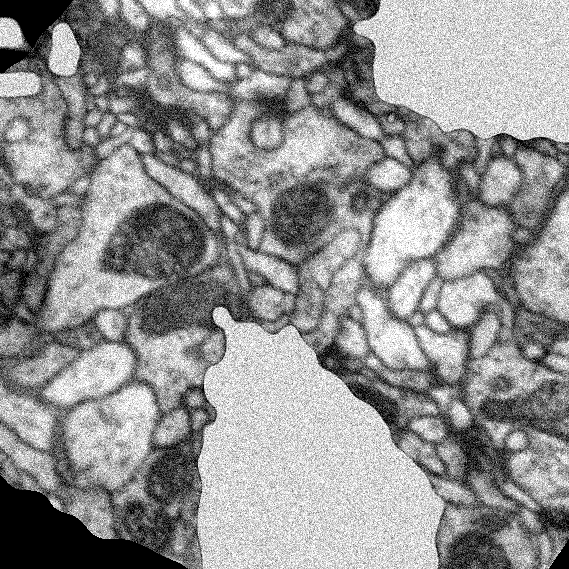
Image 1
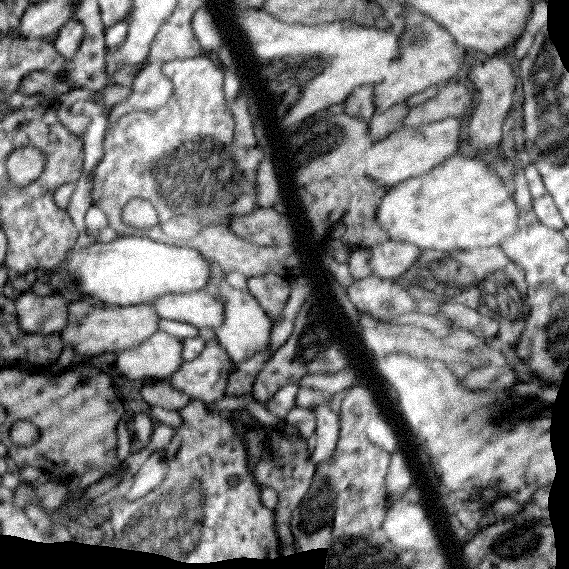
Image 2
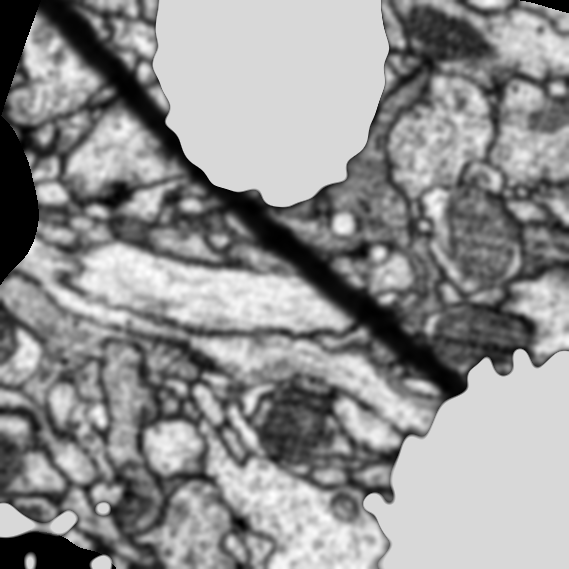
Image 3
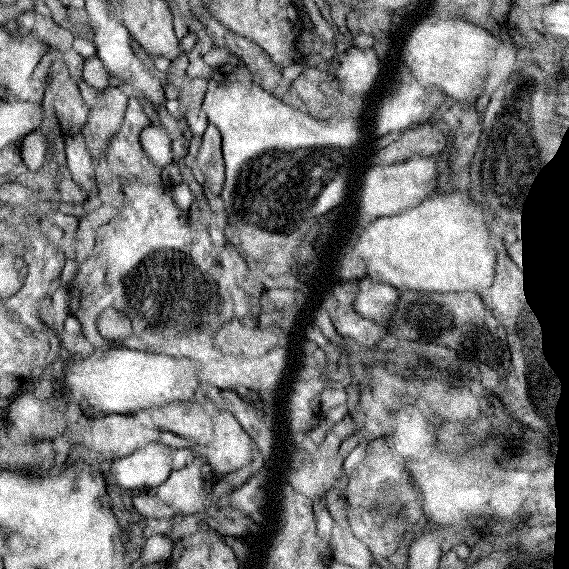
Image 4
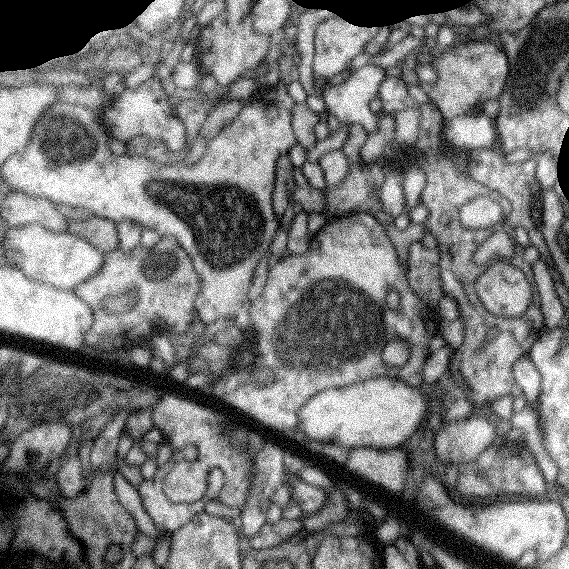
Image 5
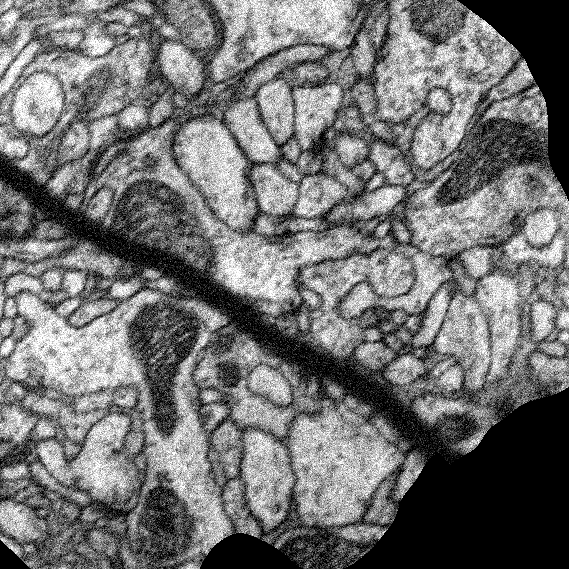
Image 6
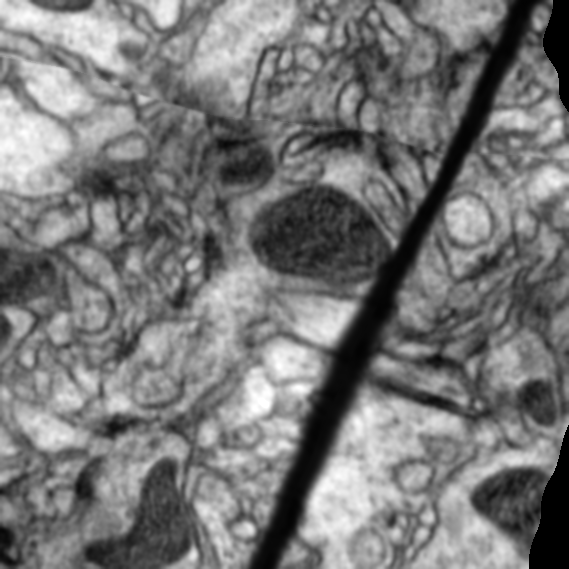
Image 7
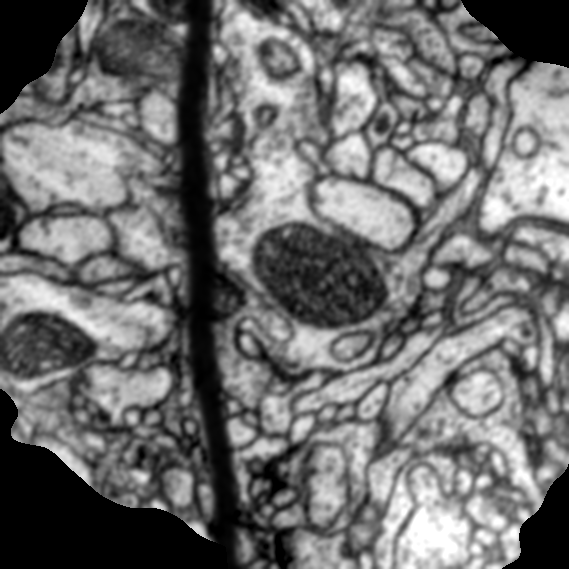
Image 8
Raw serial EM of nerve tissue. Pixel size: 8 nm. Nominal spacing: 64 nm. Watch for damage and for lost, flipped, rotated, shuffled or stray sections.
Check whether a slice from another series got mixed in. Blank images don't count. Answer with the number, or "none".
3

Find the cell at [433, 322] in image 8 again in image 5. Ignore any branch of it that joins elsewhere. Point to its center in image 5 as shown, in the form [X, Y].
[454, 331]

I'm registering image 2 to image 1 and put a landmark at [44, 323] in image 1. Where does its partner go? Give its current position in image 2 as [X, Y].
[395, 83]

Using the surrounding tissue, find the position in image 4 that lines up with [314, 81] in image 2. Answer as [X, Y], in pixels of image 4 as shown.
[335, 174]

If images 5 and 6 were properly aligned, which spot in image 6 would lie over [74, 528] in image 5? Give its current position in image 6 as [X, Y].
[491, 344]

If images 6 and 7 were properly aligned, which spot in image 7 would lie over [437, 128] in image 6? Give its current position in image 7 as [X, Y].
[223, 509]

